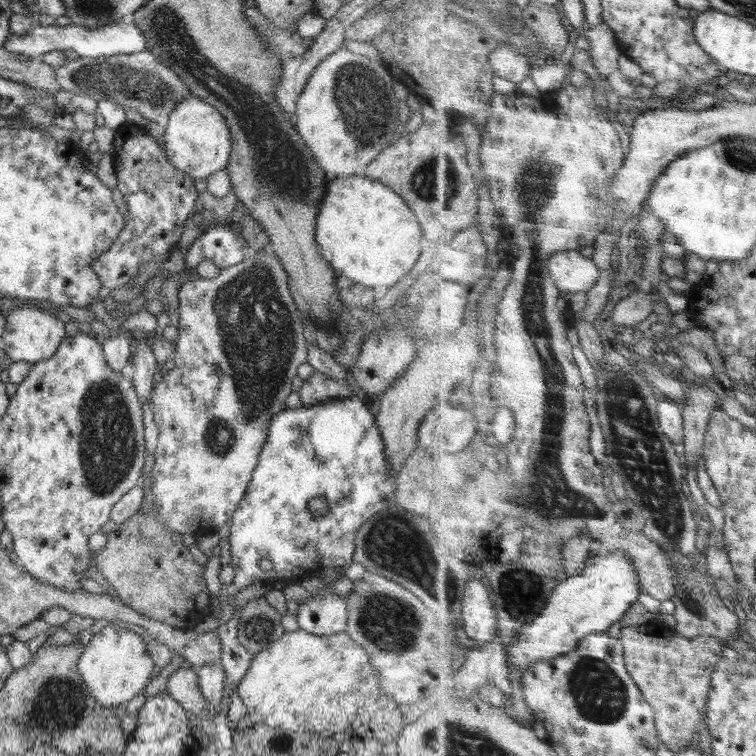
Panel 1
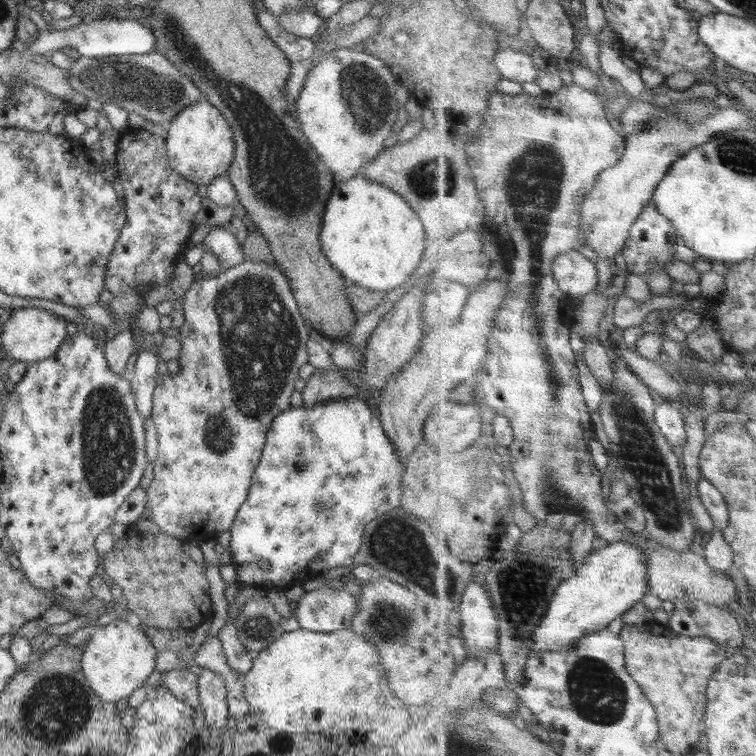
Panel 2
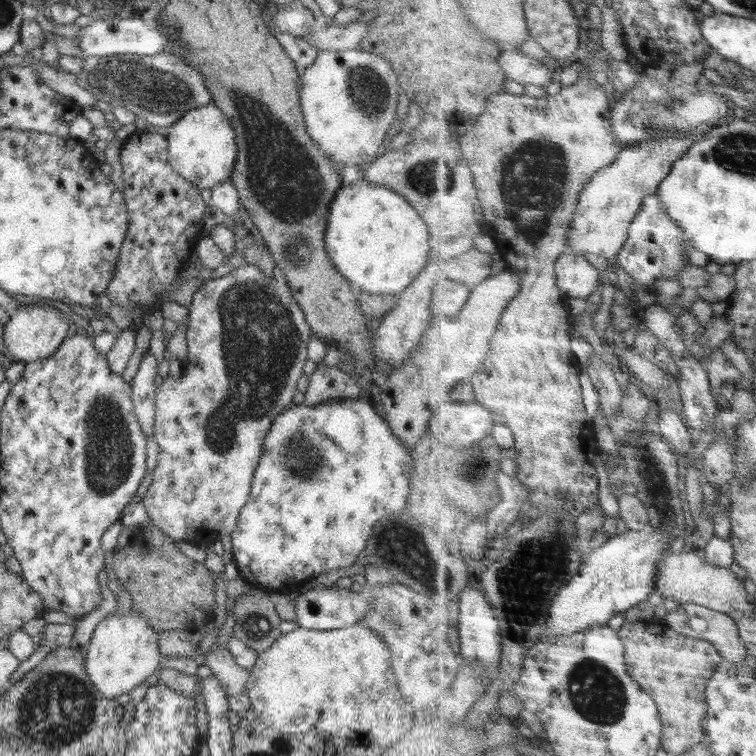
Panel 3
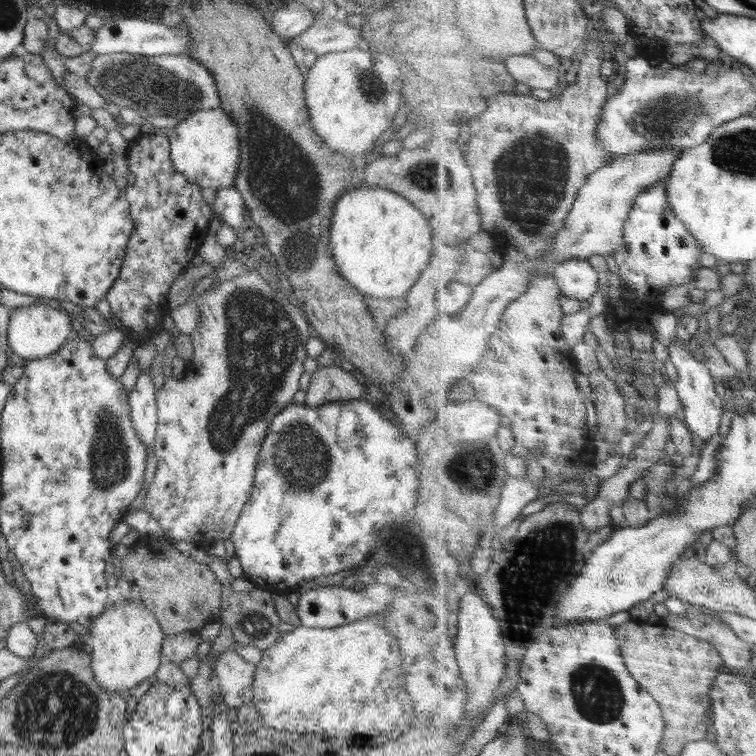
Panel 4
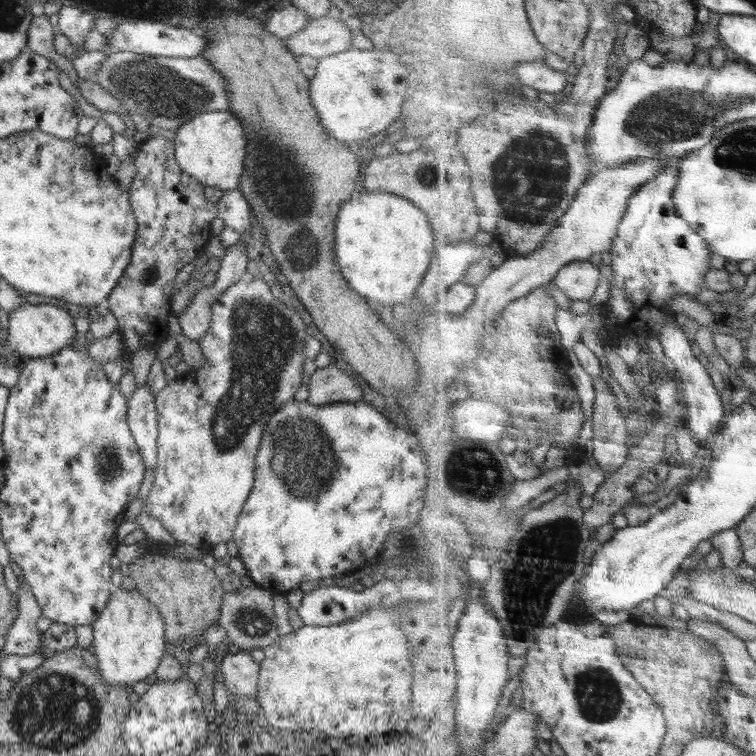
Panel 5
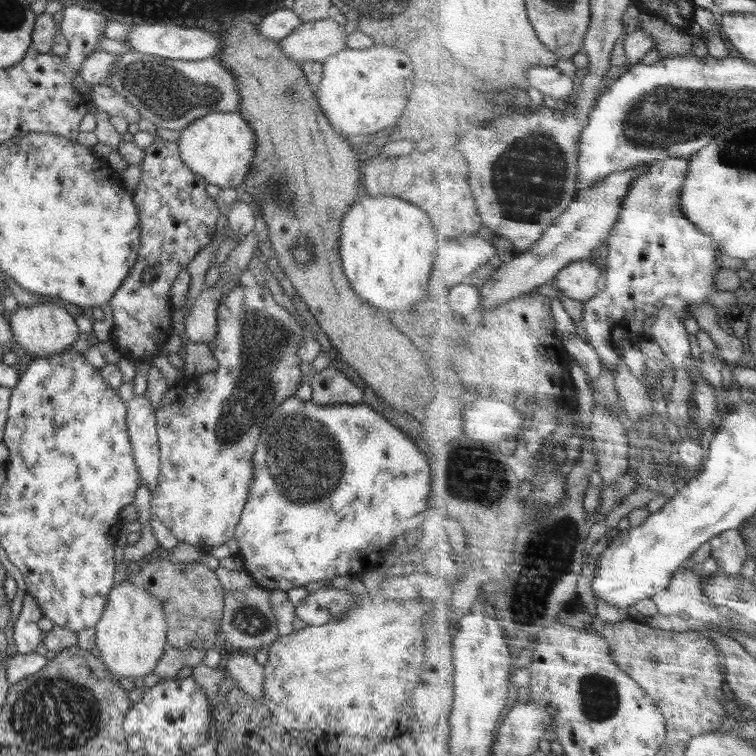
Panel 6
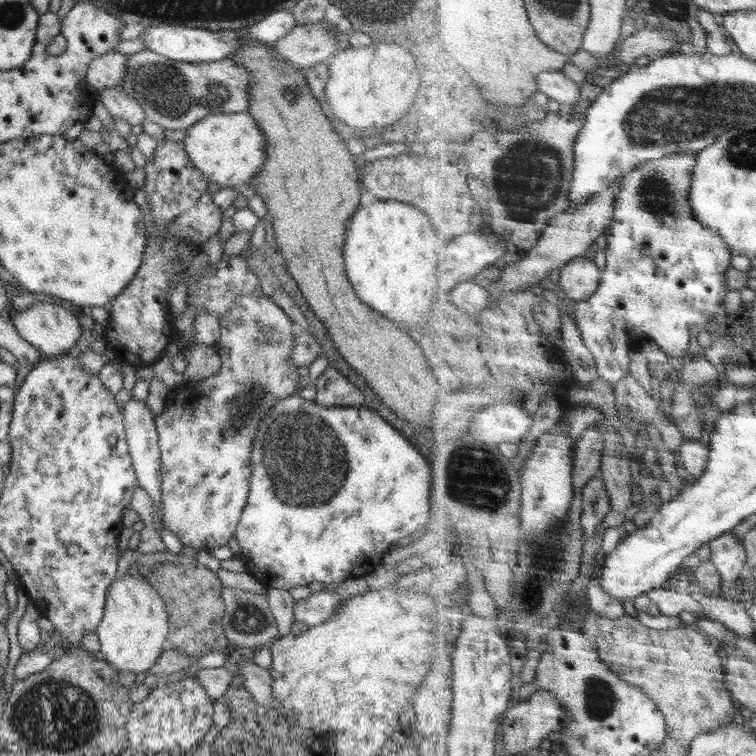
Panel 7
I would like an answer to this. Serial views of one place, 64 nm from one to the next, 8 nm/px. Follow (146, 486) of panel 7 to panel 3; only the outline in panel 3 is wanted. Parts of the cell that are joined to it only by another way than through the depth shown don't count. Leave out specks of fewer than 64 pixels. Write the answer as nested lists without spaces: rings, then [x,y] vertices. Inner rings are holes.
[[[151,353],[145,355],[140,362],[138,373],[134,376],[130,385],[134,414],[137,416],[145,437],[148,438],[153,434],[155,421],[155,392],[157,386],[154,383],[154,378],[158,377],[158,363]]]

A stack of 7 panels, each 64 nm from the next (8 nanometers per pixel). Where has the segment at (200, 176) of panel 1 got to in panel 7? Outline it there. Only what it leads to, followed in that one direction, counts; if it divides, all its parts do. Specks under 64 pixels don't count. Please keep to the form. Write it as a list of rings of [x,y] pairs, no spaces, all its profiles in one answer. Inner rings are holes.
[[[246,111],[201,118],[186,129],[183,145],[192,164],[204,173],[209,182],[214,182],[221,188],[248,183],[260,170],[266,158],[265,136]]]

